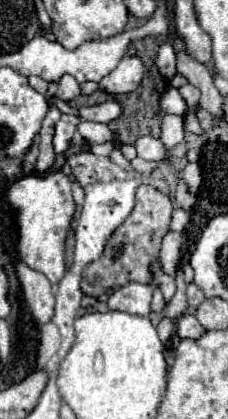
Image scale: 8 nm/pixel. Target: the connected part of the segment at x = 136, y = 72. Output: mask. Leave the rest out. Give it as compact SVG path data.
M125 55L119 65L99 81L99 87L111 95L119 95L119 93L131 93L137 89L137 85L143 79L143 63L139 57L131 57Z

